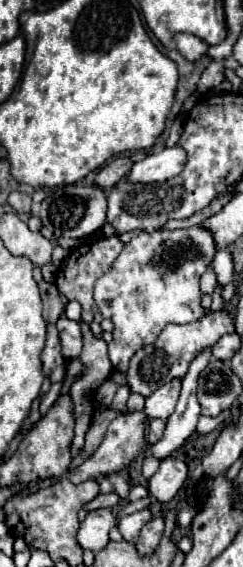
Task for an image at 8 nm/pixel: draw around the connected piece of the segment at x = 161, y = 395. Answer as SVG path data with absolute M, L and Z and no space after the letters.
M175 379L173 383L165 383L165 387L157 389L153 395L147 397L145 401L145 413L155 419L167 419L173 413L173 407L179 399L179 391L181 391L181 381Z

